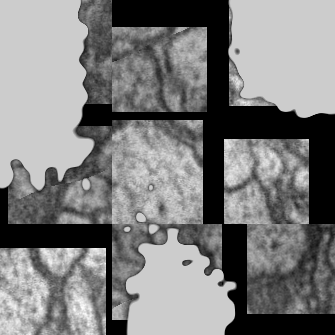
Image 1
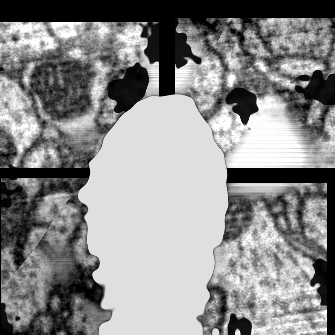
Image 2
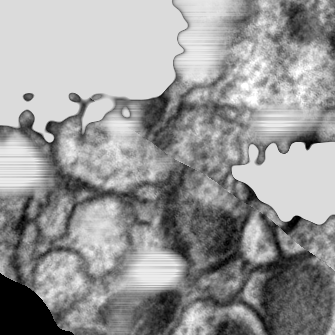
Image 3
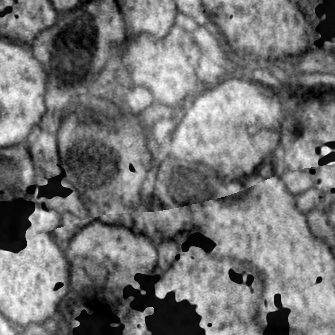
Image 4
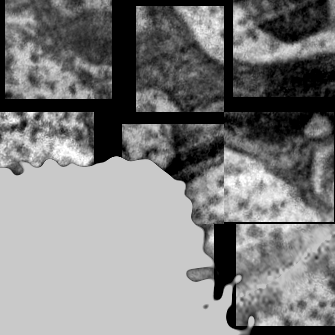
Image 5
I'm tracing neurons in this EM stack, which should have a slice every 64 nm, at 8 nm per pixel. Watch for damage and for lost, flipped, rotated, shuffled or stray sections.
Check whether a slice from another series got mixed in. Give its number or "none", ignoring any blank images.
5

